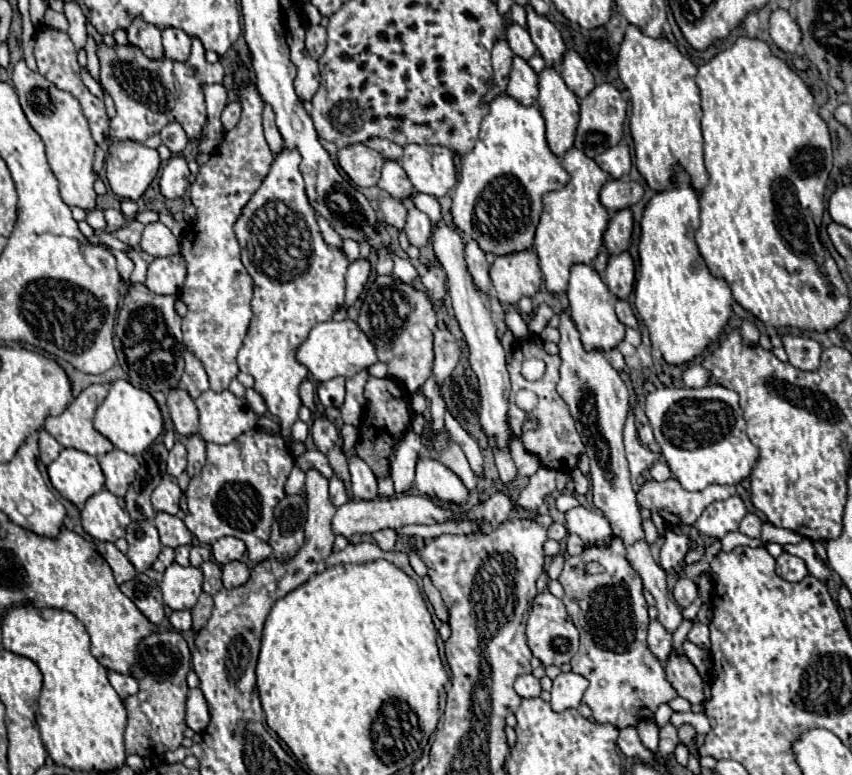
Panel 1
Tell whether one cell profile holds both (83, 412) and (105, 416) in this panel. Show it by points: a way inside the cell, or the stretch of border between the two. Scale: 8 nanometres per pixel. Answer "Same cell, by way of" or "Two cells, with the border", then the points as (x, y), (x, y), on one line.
Two cells, with the border (109, 386), (105, 401), (95, 412), (94, 427), (99, 434), (102, 434), (107, 440), (111, 441), (114, 448)

